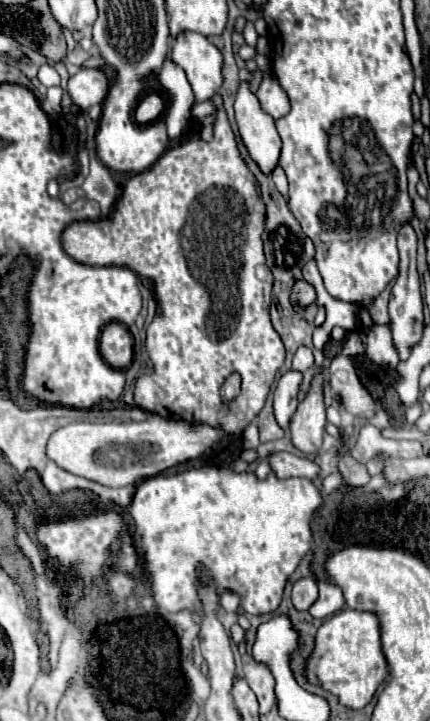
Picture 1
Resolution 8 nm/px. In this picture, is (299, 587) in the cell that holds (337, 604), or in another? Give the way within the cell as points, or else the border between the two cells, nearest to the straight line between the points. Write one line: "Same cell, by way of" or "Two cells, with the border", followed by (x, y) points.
Two cells, with the border (308, 611), (312, 607), (312, 604), (314, 604), (314, 602), (318, 600), (318, 582)

